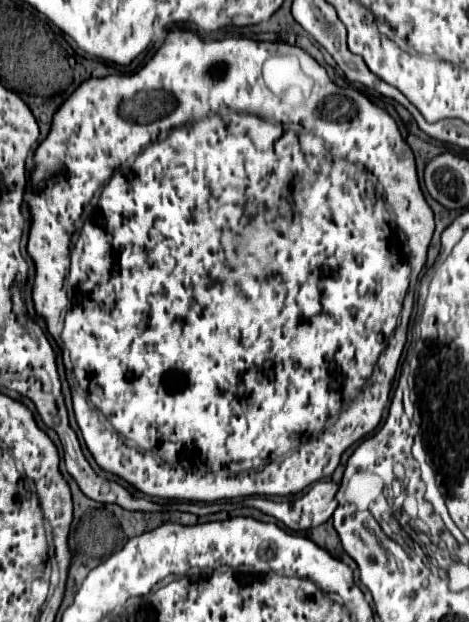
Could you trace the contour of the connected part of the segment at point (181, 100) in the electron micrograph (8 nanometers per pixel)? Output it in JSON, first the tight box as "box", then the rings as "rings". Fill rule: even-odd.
{"box":[27,29,435,502],"rings":[[[175,29],[175,30],[170,30],[170,31],[169,31],[169,32],[168,32],[168,34],[167,34],[167,38],[165,38],[165,44],[163,44],[163,46],[161,46],[161,48],[159,48],[159,50],[157,50],[157,54],[155,54],[155,56],[153,56],[153,58],[151,58],[151,60],[149,60],[149,62],[147,62],[147,64],[145,64],[145,66],[143,66],[143,68],[141,68],[141,70],[139,70],[139,72],[135,72],[135,73],[133,73],[133,74],[117,74],[117,75],[109,75],[109,76],[105,76],[105,78],[89,78],[89,80],[85,80],[85,82],[83,82],[83,84],[81,84],[81,86],[79,86],[79,88],[77,88],[77,90],[75,90],[75,92],[73,92],[73,94],[71,94],[71,96],[69,96],[69,98],[67,98],[67,100],[65,100],[65,102],[63,102],[63,104],[61,104],[61,108],[59,108],[59,110],[57,110],[57,112],[55,112],[55,116],[53,116],[53,124],[51,124],[51,132],[49,132],[49,136],[47,136],[47,138],[45,138],[45,140],[43,140],[43,142],[41,142],[41,144],[39,144],[39,148],[37,148],[37,152],[35,152],[35,162],[37,162],[37,166],[35,166],[35,172],[33,172],[33,176],[31,176],[31,180],[33,180],[33,196],[31,196],[31,200],[29,200],[29,208],[31,208],[31,216],[33,216],[33,222],[31,222],[31,230],[29,230],[29,250],[27,250],[27,252],[29,252],[29,256],[31,256],[31,258],[33,258],[33,262],[35,262],[35,286],[33,286],[33,302],[35,302],[35,310],[39,310],[39,314],[41,314],[41,316],[43,316],[43,318],[45,318],[45,322],[46,322],[46,327],[47,327],[47,331],[49,331],[49,334],[50,334],[50,335],[51,335],[51,336],[53,336],[53,338],[54,338],[54,339],[55,339],[55,340],[56,340],[56,342],[57,342],[57,343],[58,343],[58,344],[59,344],[59,345],[61,345],[61,344],[62,344],[62,359],[63,359],[63,364],[64,364],[64,366],[65,366],[65,369],[66,369],[66,372],[67,372],[67,374],[69,374],[69,375],[68,375],[68,382],[69,382],[69,385],[70,385],[70,387],[71,387],[71,388],[70,388],[70,390],[71,390],[71,394],[73,394],[73,399],[72,399],[72,402],[73,402],[73,408],[75,408],[75,418],[77,418],[77,424],[79,424],[79,430],[81,430],[81,434],[83,434],[83,440],[85,440],[85,444],[87,444],[87,448],[89,448],[89,452],[91,452],[91,456],[93,456],[93,458],[95,458],[95,462],[97,462],[97,464],[99,464],[99,466],[101,466],[101,468],[103,468],[103,470],[107,470],[107,472],[111,472],[111,474],[117,474],[117,476],[121,476],[121,478],[123,478],[123,480],[127,480],[127,482],[129,482],[129,484],[133,484],[133,486],[135,486],[135,488],[137,488],[137,490],[141,490],[141,492],[143,492],[143,494],[147,494],[147,496],[159,496],[159,498],[175,498],[175,500],[197,500],[197,502],[217,502],[217,500],[229,500],[229,498],[243,498],[243,496],[287,496],[287,494],[297,494],[297,492],[301,492],[301,490],[303,490],[303,488],[305,488],[305,486],[309,486],[309,484],[313,484],[313,482],[317,482],[317,480],[319,480],[319,478],[325,478],[325,476],[331,476],[331,474],[333,474],[333,470],[335,470],[335,468],[337,468],[337,464],[339,464],[339,460],[341,460],[341,454],[343,454],[343,452],[345,452],[345,450],[347,450],[347,448],[349,448],[349,446],[351,446],[351,444],[355,444],[355,442],[357,442],[357,440],[359,440],[359,438],[363,438],[363,436],[365,436],[365,434],[369,434],[369,432],[371,432],[371,430],[373,430],[373,428],[375,428],[375,426],[377,426],[377,424],[379,424],[379,420],[381,420],[381,416],[383,416],[383,408],[385,408],[385,404],[387,404],[387,402],[389,402],[389,390],[391,390],[391,382],[393,382],[393,376],[395,376],[395,375],[396,375],[396,372],[397,372],[397,367],[398,367],[398,363],[399,363],[399,360],[400,360],[400,357],[401,357],[401,354],[402,354],[402,352],[403,352],[403,349],[404,349],[404,347],[405,347],[405,344],[406,344],[406,341],[407,341],[407,332],[408,332],[408,327],[409,327],[409,323],[410,323],[410,321],[409,321],[409,320],[410,320],[410,318],[411,318],[411,315],[412,315],[412,312],[413,312],[413,307],[414,307],[414,303],[415,303],[415,295],[416,295],[416,286],[417,286],[417,283],[418,283],[418,281],[419,281],[419,278],[418,278],[418,276],[419,276],[419,273],[420,273],[420,272],[421,272],[421,271],[422,271],[422,269],[423,269],[423,268],[424,268],[424,266],[425,266],[425,264],[426,264],[426,260],[427,260],[427,251],[428,251],[428,248],[429,248],[429,240],[431,240],[431,234],[433,234],[433,228],[435,228],[435,222],[433,222],[433,212],[431,212],[431,208],[429,208],[429,204],[427,204],[427,200],[425,200],[425,196],[423,196],[423,192],[421,192],[421,188],[419,188],[419,180],[417,180],[417,170],[415,170],[415,158],[413,158],[413,152],[411,152],[411,148],[409,148],[409,146],[407,146],[407,142],[405,142],[405,140],[403,140],[403,138],[401,138],[401,134],[399,134],[399,130],[397,130],[397,124],[395,124],[395,120],[393,120],[393,118],[391,118],[391,116],[389,116],[389,114],[387,114],[387,112],[383,112],[383,110],[381,110],[381,108],[377,108],[377,106],[375,106],[375,104],[373,104],[373,102],[371,102],[371,100],[369,100],[369,98],[367,98],[367,96],[363,96],[363,94],[361,94],[361,92],[357,92],[357,90],[355,90],[355,88],[339,88],[339,86],[335,86],[335,84],[333,84],[333,82],[331,82],[331,80],[329,80],[329,76],[327,76],[327,72],[325,72],[325,68],[323,68],[323,66],[319,66],[319,64],[317,64],[317,62],[315,62],[315,60],[313,60],[313,58],[311,58],[311,56],[309,56],[309,54],[307,54],[307,52],[305,52],[305,50],[301,50],[301,48],[297,48],[297,46],[291,46],[291,44],[285,44],[285,42],[255,42],[255,40],[252,40],[252,39],[249,39],[249,38],[223,38],[223,40],[203,40],[203,38],[201,38],[201,37],[200,37],[200,36],[197,36],[197,34],[196,34],[196,33],[195,33],[195,32],[192,32],[192,31],[189,31],[189,30],[182,30],[182,29]],[[287,122],[295,122],[295,124],[299,124],[299,126],[301,126],[301,130],[303,130],[303,132],[307,132],[307,134],[315,134],[315,136],[291,136],[291,132],[287,132]],[[175,128],[179,128],[179,152],[175,152],[175,156],[171,156],[171,160],[159,160],[159,168],[155,168],[155,164],[153,164],[153,162],[151,162],[151,160],[147,160],[147,164],[143,164],[143,168],[135,168],[135,162],[133,162],[133,164],[131,164],[131,166],[127,166],[127,164],[129,164],[129,162],[131,162],[131,160],[135,160],[135,158],[137,158],[137,160],[143,160],[143,158],[147,158],[147,156],[149,156],[149,152],[155,152],[155,148],[159,148],[159,144],[163,144],[163,140],[167,140],[167,132],[175,132]],[[347,160],[349,160],[349,162],[359,162],[359,164],[363,164],[363,168],[365,168],[365,170],[367,170],[367,172],[371,172],[371,174],[373,174],[373,176],[375,176],[375,178],[377,178],[377,182],[379,182],[379,184],[381,184],[381,188],[383,188],[383,198],[381,198],[381,196],[377,196],[377,194],[375,194],[375,188],[373,188],[373,184],[375,184],[375,180],[371,180],[371,178],[369,178],[369,174],[367,174],[367,172],[361,172],[361,170],[355,170],[355,164],[347,164]],[[95,192],[99,192],[99,196],[95,196],[95,204],[91,204],[91,220],[89,220],[89,222],[87,222],[87,220],[83,220],[83,228],[79,228],[79,238],[75,238],[75,236],[77,236],[77,230],[75,230],[75,220],[81,220],[81,214],[83,214],[83,208],[85,208],[85,206],[87,206],[87,204],[89,204],[89,202],[91,202],[91,198],[93,198],[93,194],[95,194]],[[401,284],[405,284],[405,292],[407,292],[407,293],[406,293],[406,296],[405,296],[405,298],[404,298],[404,300],[401,300],[401,298],[399,298],[399,290],[401,290],[401,288],[403,288],[403,286],[401,286]],[[141,318],[143,318],[143,324],[145,324],[145,322],[147,322],[147,328],[143,328],[143,332],[141,332],[141,328],[139,328],[139,332],[137,332],[137,320],[139,320],[139,324],[141,324]],[[389,320],[395,320],[395,326],[397,326],[397,328],[396,328],[396,330],[395,330],[395,326],[393,326],[393,328],[391,328],[391,330],[389,330]]]}

